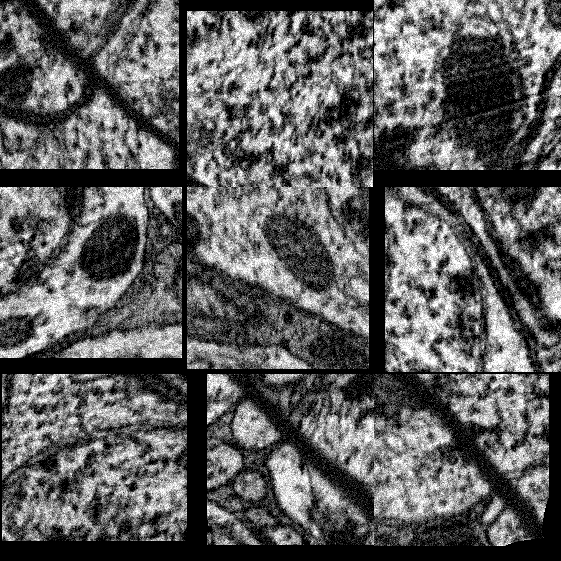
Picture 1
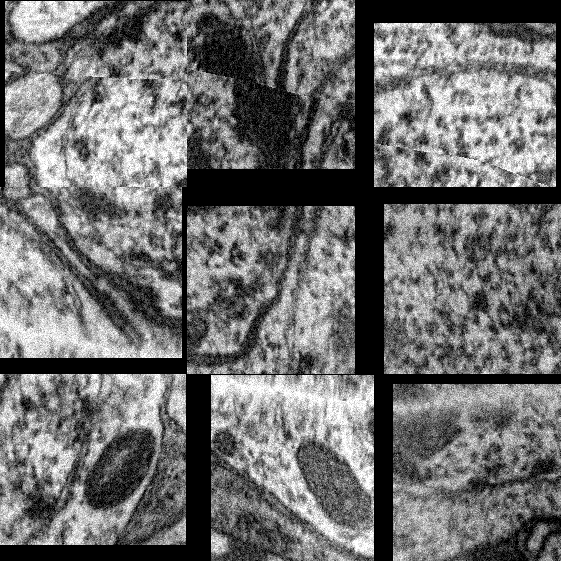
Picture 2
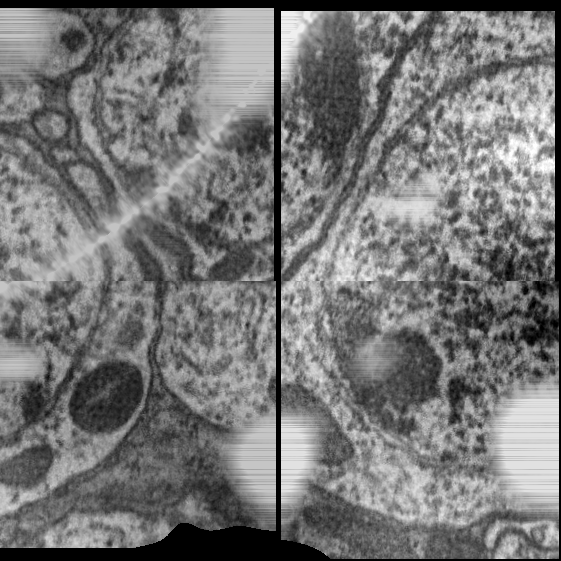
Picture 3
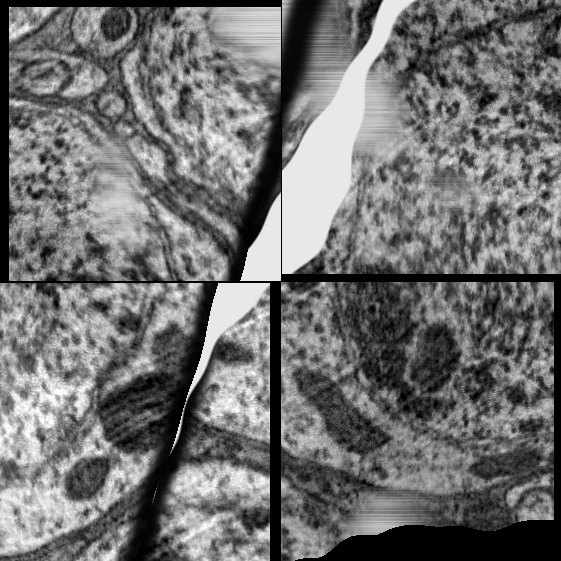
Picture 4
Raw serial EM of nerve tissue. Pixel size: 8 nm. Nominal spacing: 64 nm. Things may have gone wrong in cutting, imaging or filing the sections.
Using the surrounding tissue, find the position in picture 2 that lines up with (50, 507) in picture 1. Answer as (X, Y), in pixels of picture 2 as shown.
(409, 177)

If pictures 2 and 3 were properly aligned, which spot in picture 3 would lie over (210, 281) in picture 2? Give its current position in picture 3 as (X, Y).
(258, 224)

